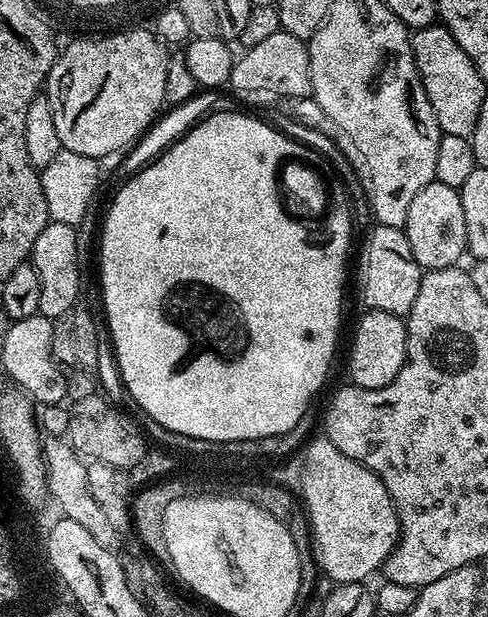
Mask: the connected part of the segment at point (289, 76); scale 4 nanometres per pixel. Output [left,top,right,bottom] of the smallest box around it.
[228,31,310,96]

